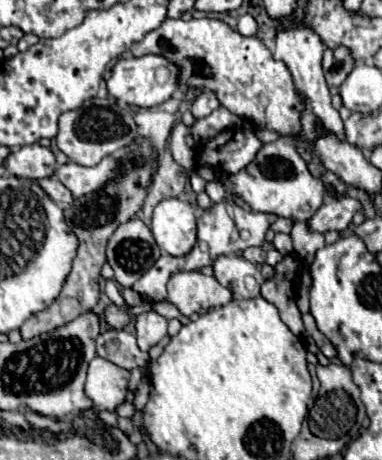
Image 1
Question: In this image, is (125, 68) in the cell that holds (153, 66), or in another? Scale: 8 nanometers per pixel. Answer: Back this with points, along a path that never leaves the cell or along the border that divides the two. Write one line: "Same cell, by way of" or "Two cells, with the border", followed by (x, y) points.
Same cell, by way of (139, 64)

